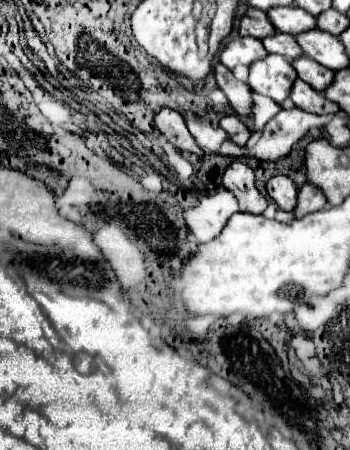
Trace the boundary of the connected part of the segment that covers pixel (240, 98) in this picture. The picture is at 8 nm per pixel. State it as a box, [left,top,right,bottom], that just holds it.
[214,64,254,116]

